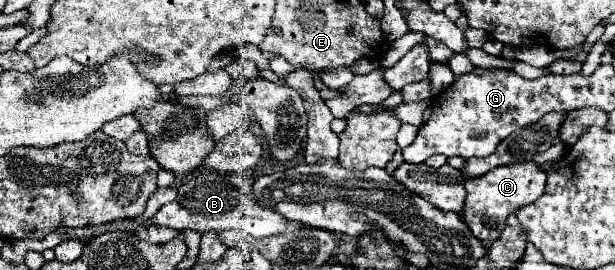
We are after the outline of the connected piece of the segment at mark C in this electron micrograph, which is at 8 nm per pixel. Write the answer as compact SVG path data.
M521 161L515 165L495 167L493 171L487 171L485 175L479 175L473 179L465 179L467 197L463 207L463 219L473 231L473 235L481 241L497 239L511 211L517 211L519 207L529 205L543 195L545 177L547 175L545 171L541 171L541 165L537 165L535 161Z

